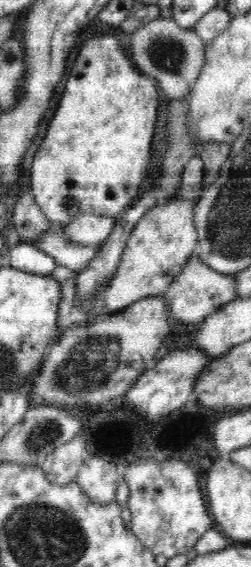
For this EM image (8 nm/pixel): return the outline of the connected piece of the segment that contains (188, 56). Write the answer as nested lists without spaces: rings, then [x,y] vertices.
[[[161,16],[144,23],[130,35],[133,64],[141,73],[156,80],[168,100],[188,97],[205,64],[205,46],[194,29],[181,27],[174,19]]]

